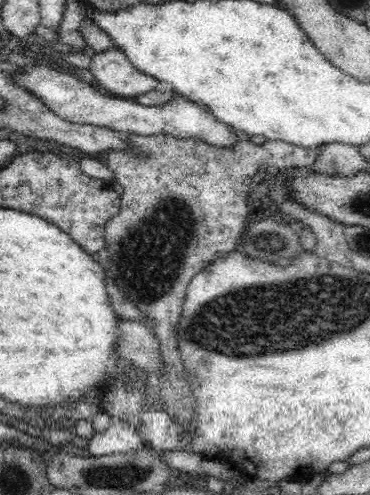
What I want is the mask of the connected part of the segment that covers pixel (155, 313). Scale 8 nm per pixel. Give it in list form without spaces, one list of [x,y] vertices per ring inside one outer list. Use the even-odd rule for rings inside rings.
[[[131,133],[122,134],[122,137],[126,149],[107,150],[106,164],[113,171],[115,181],[124,189],[120,195],[121,209],[106,223],[105,249],[97,252],[95,259],[100,262],[110,282],[125,293],[137,309],[150,317],[148,328],[156,335],[165,365],[169,365],[164,371],[166,376],[159,378],[162,409],[173,422],[177,422],[181,431],[184,431],[184,434],[180,435],[181,440],[192,442],[196,434],[196,412],[193,412],[189,389],[185,389],[185,380],[179,377],[183,361],[177,351],[175,333],[189,282],[219,256],[226,256],[237,249],[237,239],[242,238],[247,229],[248,211],[245,199],[251,187],[255,185],[253,177],[259,171],[263,175],[267,167],[268,173],[277,173],[277,169],[285,171],[288,167],[311,166],[315,163],[315,157],[319,155],[321,147],[304,148],[281,140],[266,140],[263,145],[255,145],[251,141],[238,139],[236,146],[232,148],[219,148],[201,140],[176,139],[169,135],[145,137]]]

